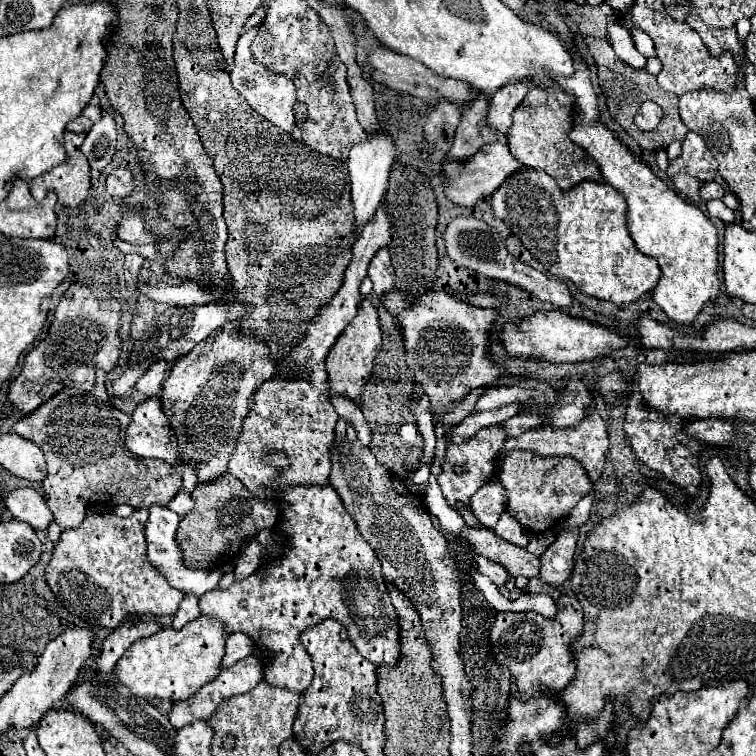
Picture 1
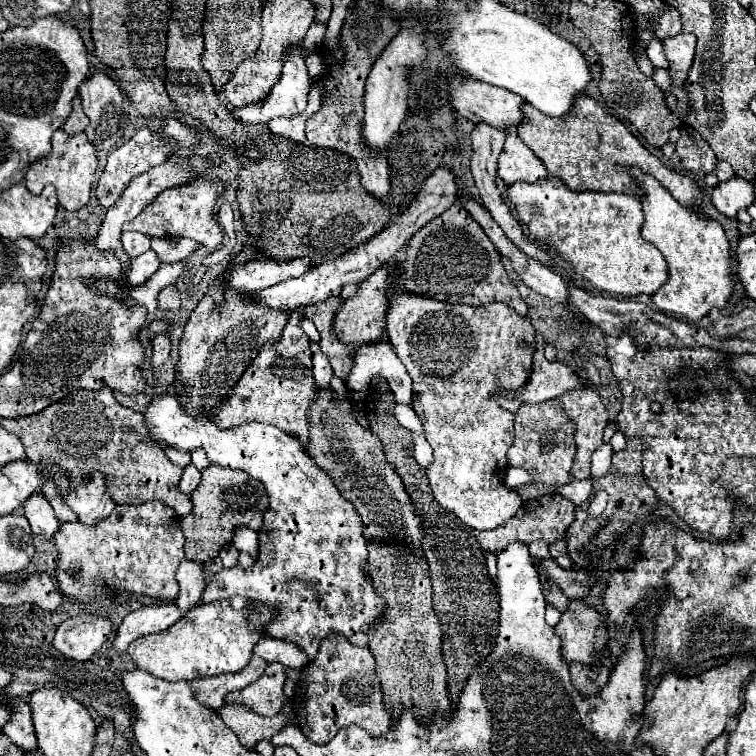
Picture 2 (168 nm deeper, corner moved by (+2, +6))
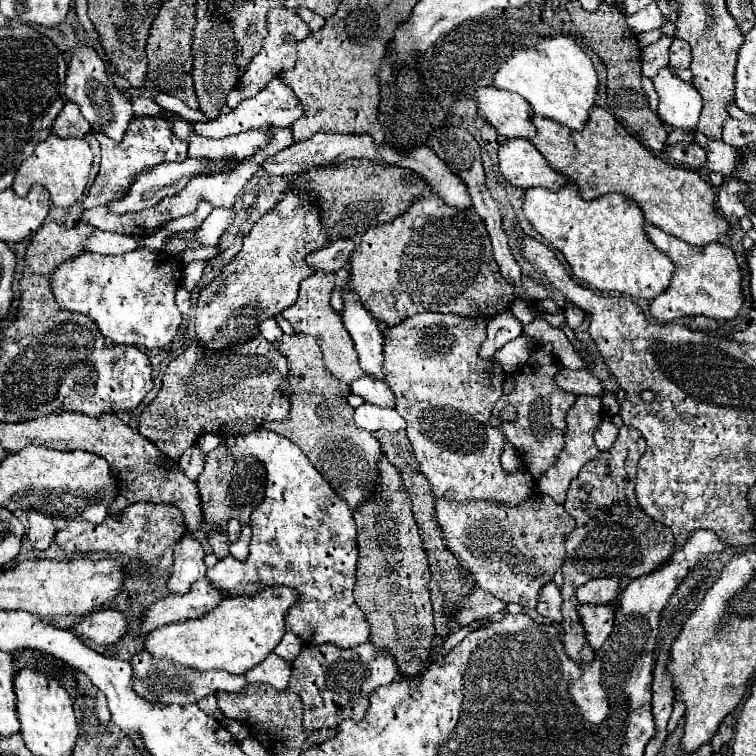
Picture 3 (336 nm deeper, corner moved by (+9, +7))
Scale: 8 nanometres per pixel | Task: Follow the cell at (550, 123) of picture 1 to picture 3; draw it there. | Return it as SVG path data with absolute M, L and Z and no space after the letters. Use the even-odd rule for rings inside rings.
M601 107L591 109L583 131L571 131L557 121L533 115L537 135L531 143L541 151L549 165L579 185L583 199L597 199L607 193L623 193L639 203L647 223L683 239L689 245L709 245L729 233L729 223L715 211L715 191L697 171L669 165L647 151L631 137L611 113Z

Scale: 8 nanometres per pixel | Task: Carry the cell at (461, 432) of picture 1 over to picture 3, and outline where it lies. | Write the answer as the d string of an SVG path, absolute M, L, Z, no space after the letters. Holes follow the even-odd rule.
M563 369L561 373L557 373L557 385L569 393L575 395L603 395L603 385L601 381L589 371L589 369L581 369L581 371L571 371L571 369Z

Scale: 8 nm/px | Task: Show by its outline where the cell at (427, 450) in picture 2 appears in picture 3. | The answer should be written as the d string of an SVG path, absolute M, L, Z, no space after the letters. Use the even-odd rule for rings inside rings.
M369 401L359 405L355 409L355 423L361 429L367 429L375 433L377 429L387 429L387 431L401 431L406 429L405 420L395 411L395 409L379 407Z

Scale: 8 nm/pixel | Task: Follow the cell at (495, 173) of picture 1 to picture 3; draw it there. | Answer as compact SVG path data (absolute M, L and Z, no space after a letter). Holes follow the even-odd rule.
M509 139L499 147L499 167L503 177L521 189L545 187L561 189L569 179L555 171L529 139Z

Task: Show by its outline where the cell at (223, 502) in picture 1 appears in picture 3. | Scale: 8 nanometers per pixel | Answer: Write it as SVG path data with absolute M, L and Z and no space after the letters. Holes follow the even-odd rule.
M223 443L215 451L211 451L207 455L205 469L203 469L203 473L197 479L197 487L199 487L201 503L203 503L205 525L203 525L201 531L191 533L203 545L205 553L213 553L213 549L207 543L209 523L211 523L211 527L225 529L225 523L229 519L237 519L239 523L247 525L253 507L263 499L265 483L267 483L267 473L263 469L263 463L261 461L255 461L253 457L231 457L227 453L227 449L225 449Z

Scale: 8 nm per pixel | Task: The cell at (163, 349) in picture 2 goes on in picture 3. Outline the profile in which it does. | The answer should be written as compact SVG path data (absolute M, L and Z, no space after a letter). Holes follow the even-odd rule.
M143 247L123 255L81 253L51 273L51 289L59 309L87 315L103 337L151 351L169 345L181 325L175 293L181 285L183 269L185 263L163 249L149 251Z

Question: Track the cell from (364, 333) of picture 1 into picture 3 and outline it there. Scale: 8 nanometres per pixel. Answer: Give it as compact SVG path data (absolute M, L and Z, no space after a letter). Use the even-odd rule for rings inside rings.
M433 191L419 197L397 219L371 227L363 235L351 257L351 283L361 297L361 303L375 315L377 321L387 325L397 325L399 321L423 311L493 319L507 311L515 301L511 285L503 279L499 265L493 259L485 221L473 209L455 209L445 205L445 201Z

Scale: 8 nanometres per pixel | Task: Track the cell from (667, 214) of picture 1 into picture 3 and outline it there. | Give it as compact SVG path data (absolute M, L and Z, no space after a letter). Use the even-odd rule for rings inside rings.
M647 225L645 231L649 239L655 243L655 247L667 253L675 265L671 285L667 287L667 291L663 291L651 301L651 315L655 317L655 321L669 323L673 319L693 315L705 315L711 319L735 319L739 315L739 309L743 305L743 291L741 291L743 273L729 247L721 243L693 247L665 231L659 231L653 225Z

